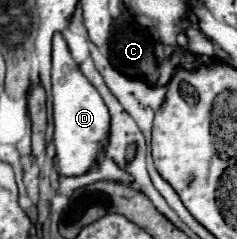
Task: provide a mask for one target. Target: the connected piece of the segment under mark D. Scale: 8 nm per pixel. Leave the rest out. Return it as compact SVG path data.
M56 32L52 38L52 96L54 96L54 144L56 164L60 174L78 176L90 170L98 156L98 146L108 138L108 108L104 106L96 88L80 74L66 38Z

